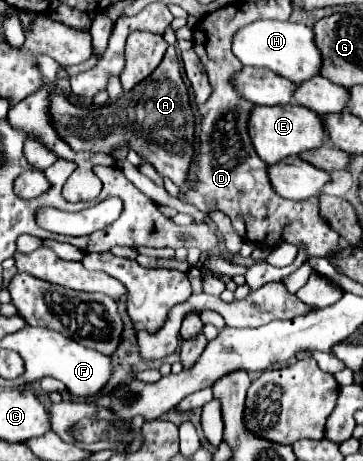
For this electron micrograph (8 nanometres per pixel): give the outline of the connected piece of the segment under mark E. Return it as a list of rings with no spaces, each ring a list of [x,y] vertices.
[[[292,103],[272,105],[272,107],[254,105],[250,111],[250,119],[248,119],[248,135],[254,145],[254,151],[268,165],[278,163],[280,159],[284,159],[288,155],[298,155],[300,151],[316,149],[326,141],[326,133],[324,133],[320,115],[316,115],[308,107],[292,105]]]

